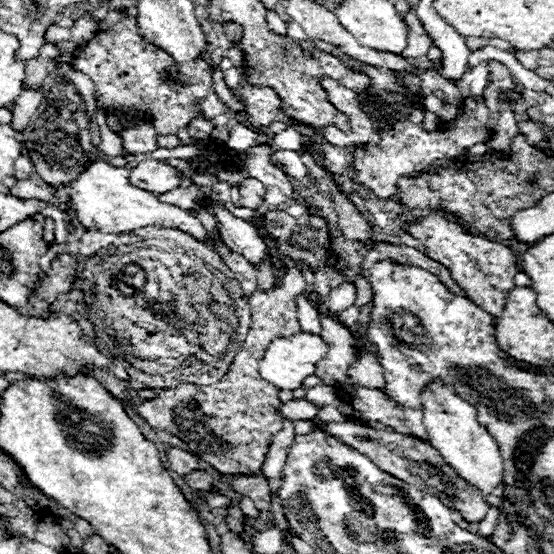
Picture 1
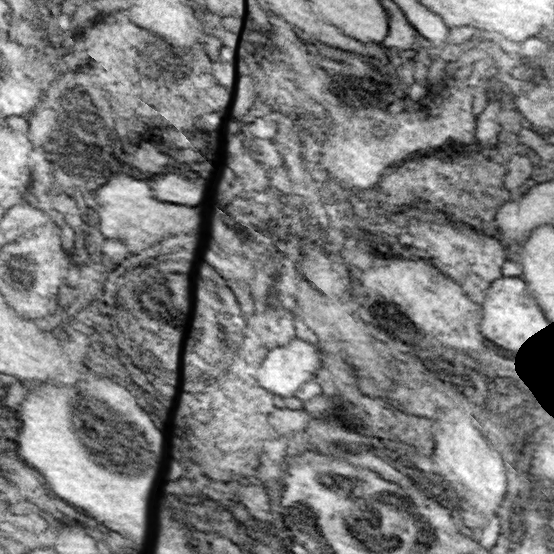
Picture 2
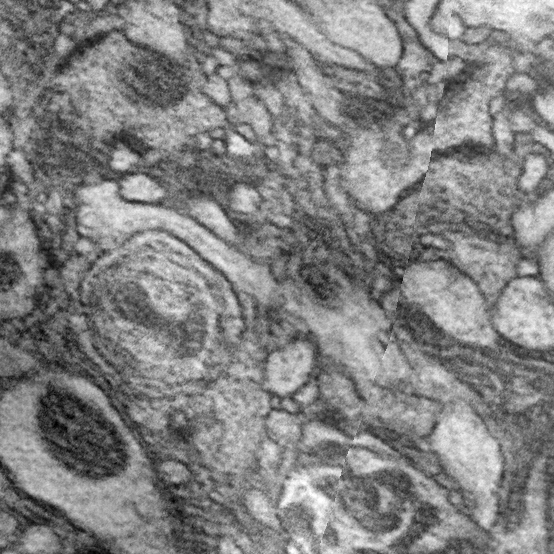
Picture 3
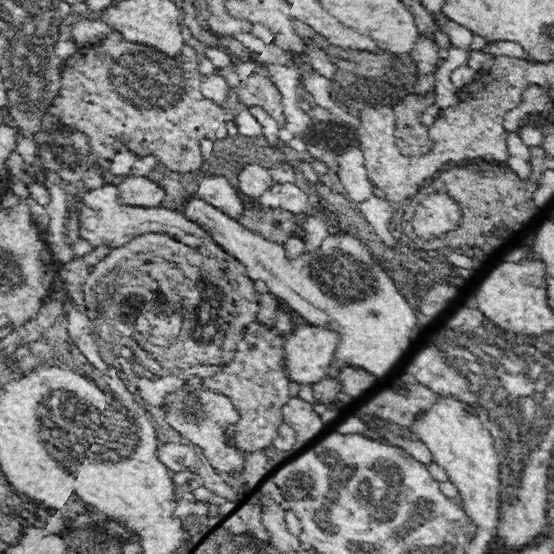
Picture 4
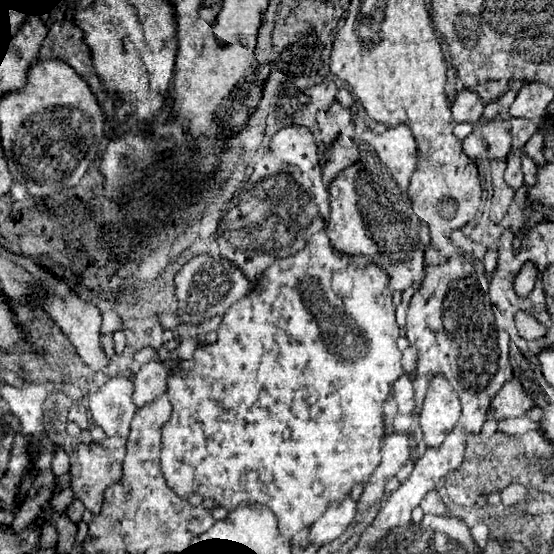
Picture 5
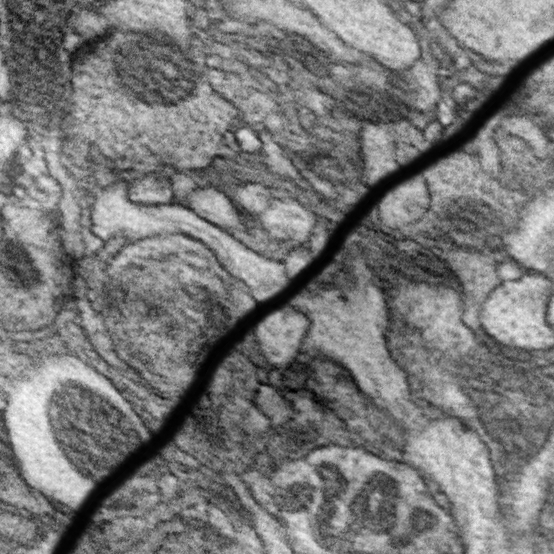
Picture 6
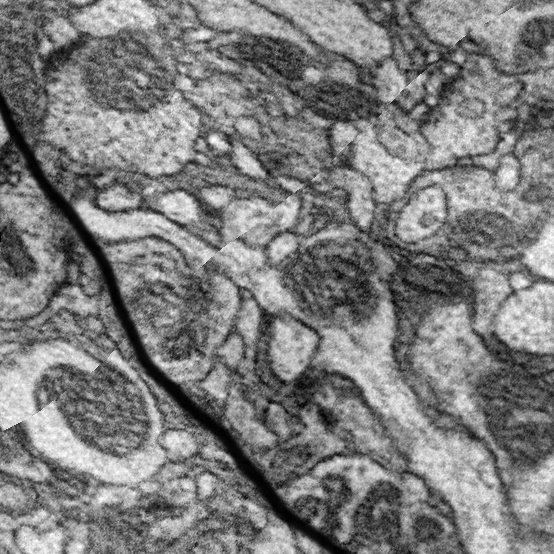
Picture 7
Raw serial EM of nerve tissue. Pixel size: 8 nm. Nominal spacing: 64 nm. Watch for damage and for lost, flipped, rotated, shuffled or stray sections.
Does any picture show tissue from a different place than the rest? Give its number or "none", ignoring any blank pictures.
5

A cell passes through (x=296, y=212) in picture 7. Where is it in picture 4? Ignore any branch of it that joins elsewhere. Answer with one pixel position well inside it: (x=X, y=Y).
(x=289, y=197)

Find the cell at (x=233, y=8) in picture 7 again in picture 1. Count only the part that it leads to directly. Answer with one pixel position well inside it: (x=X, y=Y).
(x=319, y=23)

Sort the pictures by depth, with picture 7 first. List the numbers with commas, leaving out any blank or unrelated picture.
7, 6, 4, 3, 2, 1

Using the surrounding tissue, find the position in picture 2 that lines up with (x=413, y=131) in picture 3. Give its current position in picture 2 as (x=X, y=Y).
(x=399, y=109)

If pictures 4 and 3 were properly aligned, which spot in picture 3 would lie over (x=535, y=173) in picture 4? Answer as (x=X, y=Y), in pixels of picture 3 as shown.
(x=519, y=159)

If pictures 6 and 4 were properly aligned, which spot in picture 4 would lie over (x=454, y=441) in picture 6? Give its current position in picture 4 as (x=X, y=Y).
(x=456, y=427)

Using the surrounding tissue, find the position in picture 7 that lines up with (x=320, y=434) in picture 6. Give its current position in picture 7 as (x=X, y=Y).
(x=325, y=446)

